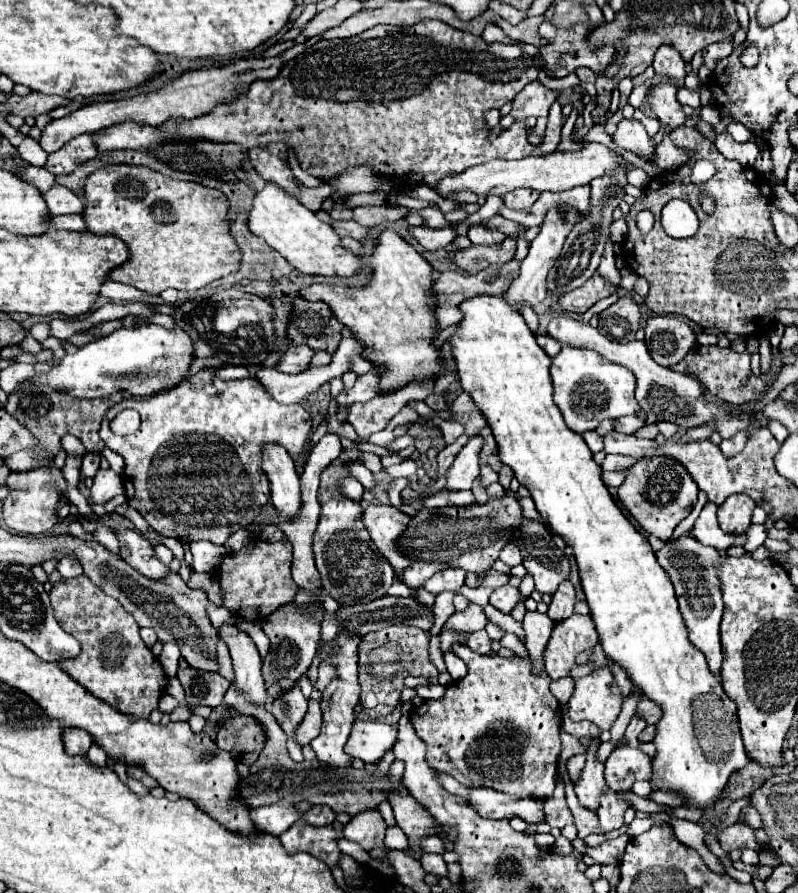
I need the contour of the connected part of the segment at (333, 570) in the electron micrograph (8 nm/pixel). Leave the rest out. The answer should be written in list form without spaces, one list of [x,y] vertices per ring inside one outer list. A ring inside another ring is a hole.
[[[343,450],[337,462],[333,462],[323,474],[321,474],[321,490],[319,490],[319,504],[321,504],[321,516],[317,530],[313,534],[313,554],[315,564],[321,574],[321,588],[333,596],[339,604],[359,604],[359,602],[371,602],[387,594],[387,588],[395,580],[395,572],[387,558],[379,554],[377,546],[371,542],[369,534],[351,534],[365,530],[361,522],[361,506],[343,498],[339,490],[335,490],[335,478],[347,474],[343,468],[343,462],[357,460],[359,450]]]

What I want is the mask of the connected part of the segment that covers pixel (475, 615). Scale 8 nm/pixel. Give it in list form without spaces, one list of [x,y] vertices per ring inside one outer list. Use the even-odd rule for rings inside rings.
[[[471,604],[467,610],[451,614],[443,628],[445,628],[445,630],[471,634],[471,632],[477,632],[477,630],[485,628],[485,624],[487,624],[487,618],[485,618],[485,614],[483,614],[481,606]]]

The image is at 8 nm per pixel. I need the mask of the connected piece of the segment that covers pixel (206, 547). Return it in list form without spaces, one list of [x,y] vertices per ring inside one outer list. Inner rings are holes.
[[[191,542],[191,554],[193,554],[193,570],[195,572],[213,572],[219,568],[219,562],[223,562],[227,550],[225,546],[215,546],[211,542]]]

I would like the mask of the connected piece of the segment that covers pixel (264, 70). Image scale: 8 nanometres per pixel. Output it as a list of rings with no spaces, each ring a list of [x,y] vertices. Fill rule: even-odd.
[[[249,58],[249,60],[237,60],[235,64],[229,64],[229,66],[223,66],[223,68],[203,68],[203,70],[195,70],[195,72],[185,72],[159,90],[137,94],[133,98],[113,100],[113,102],[87,104],[87,106],[75,110],[73,114],[65,116],[65,118],[53,120],[43,130],[39,144],[45,152],[55,152],[65,142],[69,142],[71,138],[75,138],[79,134],[85,134],[85,132],[91,132],[91,130],[97,132],[101,128],[107,128],[107,126],[113,126],[113,124],[119,124],[119,122],[131,120],[131,122],[139,122],[139,124],[159,126],[161,122],[165,122],[171,116],[195,118],[195,116],[207,114],[209,110],[213,110],[221,102],[231,102],[233,98],[239,96],[239,92],[245,92],[253,80],[275,78],[279,74],[281,66],[283,64],[281,64],[279,58],[269,58],[269,60]]]

